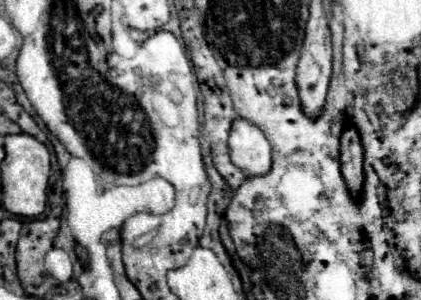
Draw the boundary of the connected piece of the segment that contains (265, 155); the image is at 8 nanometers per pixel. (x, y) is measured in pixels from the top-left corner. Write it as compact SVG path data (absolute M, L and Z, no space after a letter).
M235 119L229 137L231 161L235 167L251 173L253 177L267 175L271 169L271 147L265 135L253 123Z

